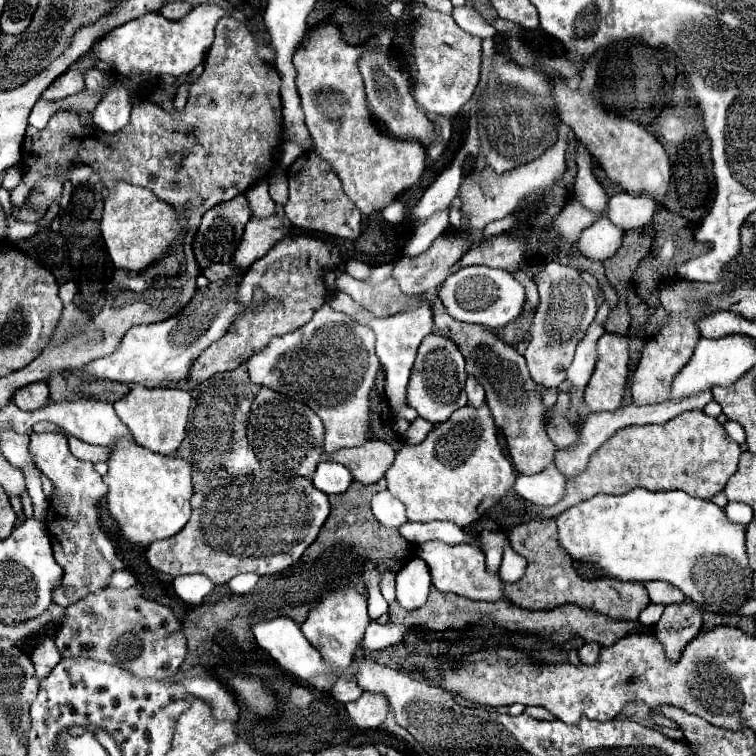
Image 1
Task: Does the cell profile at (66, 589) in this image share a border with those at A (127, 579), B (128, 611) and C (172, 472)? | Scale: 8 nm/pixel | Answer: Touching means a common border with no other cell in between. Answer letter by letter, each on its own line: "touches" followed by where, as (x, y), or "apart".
A: touches (109, 578)
B: touches (85, 596)
C: touches (106, 486)

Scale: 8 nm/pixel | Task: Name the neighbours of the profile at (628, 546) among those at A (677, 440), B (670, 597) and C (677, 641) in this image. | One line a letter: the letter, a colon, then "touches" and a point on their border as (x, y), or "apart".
A: touches (633, 489)
B: touches (669, 583)
C: touches (696, 604)

